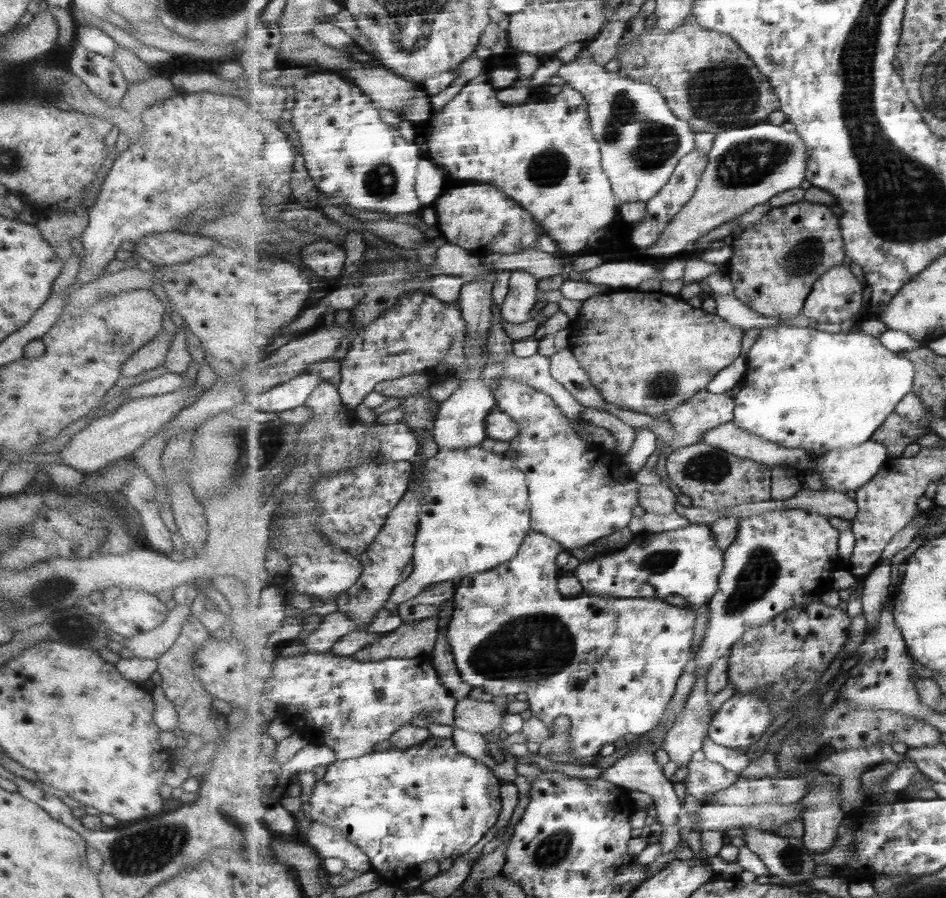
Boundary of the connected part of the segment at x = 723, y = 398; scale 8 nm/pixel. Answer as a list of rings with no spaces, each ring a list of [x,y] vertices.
[[[708,389],[697,393],[676,408],[670,419],[676,428],[676,438],[669,452],[702,442],[708,430],[716,429],[734,419],[736,399],[727,394],[713,394]]]

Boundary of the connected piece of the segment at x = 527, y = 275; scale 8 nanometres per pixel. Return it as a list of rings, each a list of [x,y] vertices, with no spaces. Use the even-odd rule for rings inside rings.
[[[514,270],[509,279],[509,291],[501,305],[502,319],[512,324],[531,321],[531,310],[537,306],[539,279],[530,272]]]

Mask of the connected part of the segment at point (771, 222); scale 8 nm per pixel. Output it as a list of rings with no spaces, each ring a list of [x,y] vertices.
[[[802,201],[775,208],[752,228],[733,240],[732,257],[725,274],[733,279],[735,296],[766,317],[784,318],[803,314],[814,284],[845,258],[845,239],[840,215],[833,207]]]

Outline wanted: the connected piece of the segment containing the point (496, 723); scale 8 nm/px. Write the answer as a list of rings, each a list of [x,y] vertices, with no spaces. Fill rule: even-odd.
[[[463,698],[456,707],[453,727],[481,735],[491,733],[495,728],[501,729],[505,713],[504,708],[499,708],[491,702]]]

